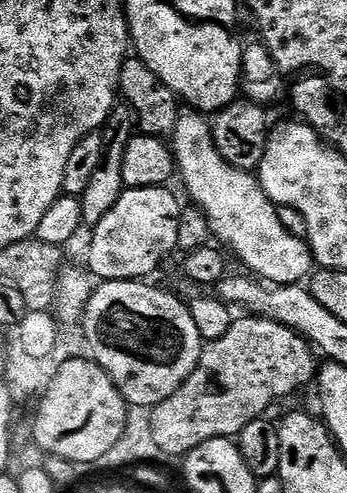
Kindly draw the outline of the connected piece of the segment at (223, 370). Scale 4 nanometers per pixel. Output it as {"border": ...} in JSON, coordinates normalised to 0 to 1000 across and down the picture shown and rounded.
{"border":[[[729,637],[712,649],[677,647],[657,677],[631,690],[602,692],[585,704],[565,751],[473,815],[461,815],[432,838],[429,890],[481,925],[533,927],[565,905],[611,888],[680,888],[715,856],[764,846],[778,819],[810,803],[836,803],[867,791],[879,779],[902,781],[911,771],[911,714],[902,704],[841,665],[821,665],[793,649],[746,645]]]}

